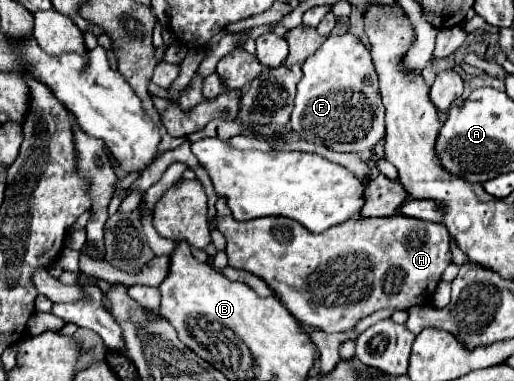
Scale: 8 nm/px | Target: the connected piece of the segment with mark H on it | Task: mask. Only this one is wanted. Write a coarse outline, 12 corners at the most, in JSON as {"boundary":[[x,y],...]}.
{"boundary":[[392,215],[308,233],[234,221],[228,265],[302,323],[350,331],[428,305],[442,223]]}

